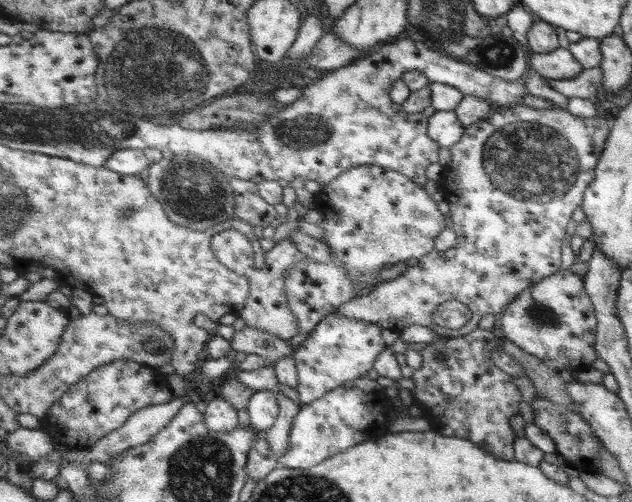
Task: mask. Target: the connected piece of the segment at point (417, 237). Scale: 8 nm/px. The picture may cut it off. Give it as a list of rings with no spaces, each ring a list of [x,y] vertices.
[[[366,164],[351,168],[332,182],[323,184],[316,194],[315,210],[323,217],[317,226],[324,230],[324,240],[332,250],[331,261],[321,263],[310,257],[298,261],[285,279],[286,301],[297,319],[298,333],[312,333],[326,315],[338,306],[359,298],[363,289],[376,287],[381,280],[381,271],[388,265],[396,266],[410,258],[422,260],[436,248],[436,237],[446,229],[446,215],[440,212],[437,202],[422,185],[404,173]]]

